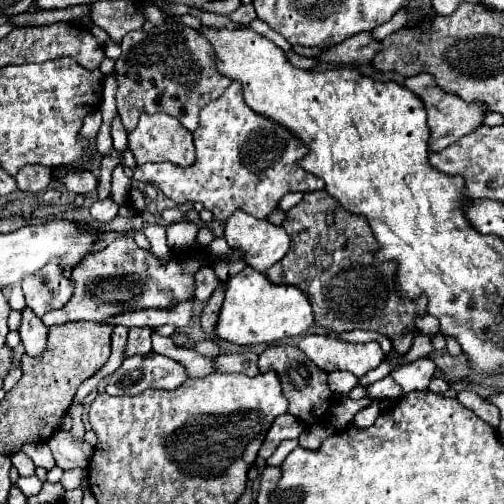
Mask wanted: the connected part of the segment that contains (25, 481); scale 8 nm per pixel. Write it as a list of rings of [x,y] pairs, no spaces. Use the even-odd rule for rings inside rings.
[[[31,475],[31,477],[19,477],[19,481],[15,483],[27,497],[31,497],[31,495],[35,495],[41,487],[43,487],[43,483],[37,479],[37,475]]]

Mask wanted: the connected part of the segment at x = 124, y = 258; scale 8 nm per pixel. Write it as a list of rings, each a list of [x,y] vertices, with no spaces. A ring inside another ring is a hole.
[[[117,237],[107,249],[87,255],[83,261],[79,261],[79,265],[75,265],[71,275],[75,281],[75,293],[71,301],[63,309],[47,313],[43,317],[43,323],[47,327],[71,321],[101,323],[105,317],[117,315],[119,311],[167,309],[171,303],[193,297],[193,277],[203,265],[207,265],[207,255],[189,255],[183,263],[173,257],[167,265],[161,265],[153,253],[137,247],[131,237]]]

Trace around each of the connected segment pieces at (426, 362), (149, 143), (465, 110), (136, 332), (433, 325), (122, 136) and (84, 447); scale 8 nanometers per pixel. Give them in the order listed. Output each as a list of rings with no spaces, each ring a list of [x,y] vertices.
[[[430,358],[419,359],[403,366],[397,366],[397,369],[391,371],[393,379],[403,387],[405,393],[413,391],[413,389],[421,389],[425,391],[433,379],[437,366]]]
[[[167,113],[141,115],[137,129],[131,133],[131,151],[136,165],[145,165],[149,161],[171,161],[179,167],[191,167],[195,163],[193,135],[183,129],[183,125],[175,117]]]
[[[419,73],[419,75],[407,77],[405,83],[403,83],[403,87],[407,87],[409,91],[413,91],[425,103],[425,109],[427,109],[427,115],[429,115],[429,129],[431,129],[431,137],[429,137],[429,149],[431,151],[441,151],[441,149],[449,147],[459,137],[471,133],[473,129],[477,129],[481,125],[485,109],[481,109],[479,103],[465,103],[457,95],[443,93],[443,89],[439,89],[439,85],[435,83],[435,79],[427,77],[427,73]]]
[[[133,327],[129,329],[127,355],[145,355],[151,351],[151,327]]]
[[[431,315],[417,317],[417,319],[415,319],[415,323],[417,323],[417,327],[419,327],[419,331],[421,331],[423,335],[433,337],[433,335],[437,335],[437,333],[439,333],[439,321],[435,321],[435,317],[431,317]]]
[[[115,115],[113,121],[111,121],[111,139],[113,139],[113,147],[115,147],[117,151],[123,151],[123,149],[127,147],[127,133],[125,133],[125,129],[121,127],[119,115]]]
[[[62,430],[57,433],[57,437],[49,441],[49,447],[57,457],[61,469],[75,469],[75,467],[87,469],[94,453],[91,445],[73,439],[70,432]]]

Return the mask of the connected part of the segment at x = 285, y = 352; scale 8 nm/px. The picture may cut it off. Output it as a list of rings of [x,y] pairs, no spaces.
[[[271,345],[259,355],[259,371],[275,371],[281,381],[283,395],[289,401],[289,413],[299,417],[303,423],[311,423],[315,419],[315,407],[325,407],[325,411],[333,405],[333,393],[329,393],[327,373],[319,369],[299,347],[293,345]]]

